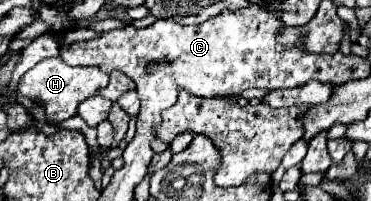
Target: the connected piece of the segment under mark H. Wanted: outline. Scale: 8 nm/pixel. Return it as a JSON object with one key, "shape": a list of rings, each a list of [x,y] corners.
{"shape":[[[59,56],[45,58],[39,64],[35,64],[29,72],[23,74],[17,86],[17,94],[31,98],[37,102],[49,122],[63,122],[77,114],[77,104],[89,96],[95,96],[99,88],[103,88],[109,82],[109,74],[101,72],[97,66],[67,66]]]}

